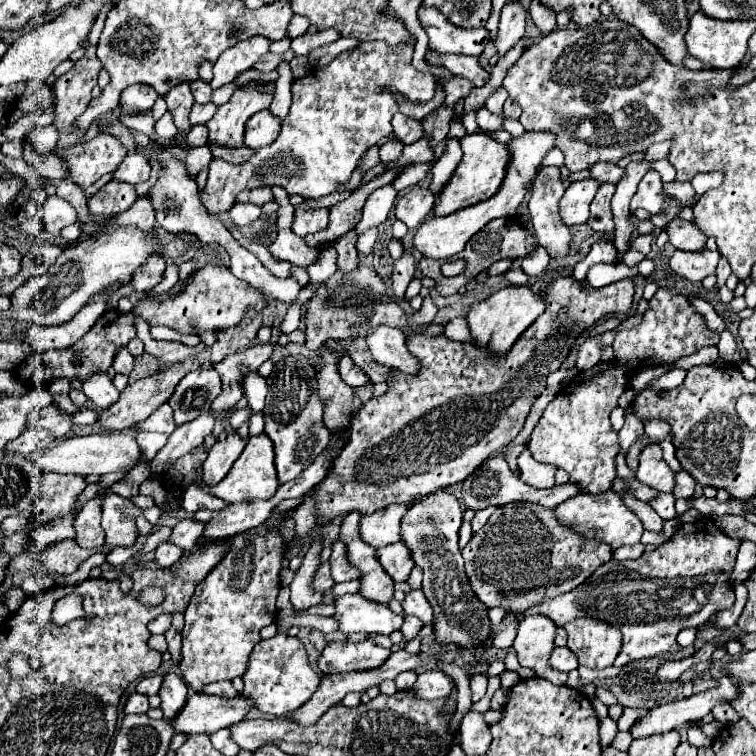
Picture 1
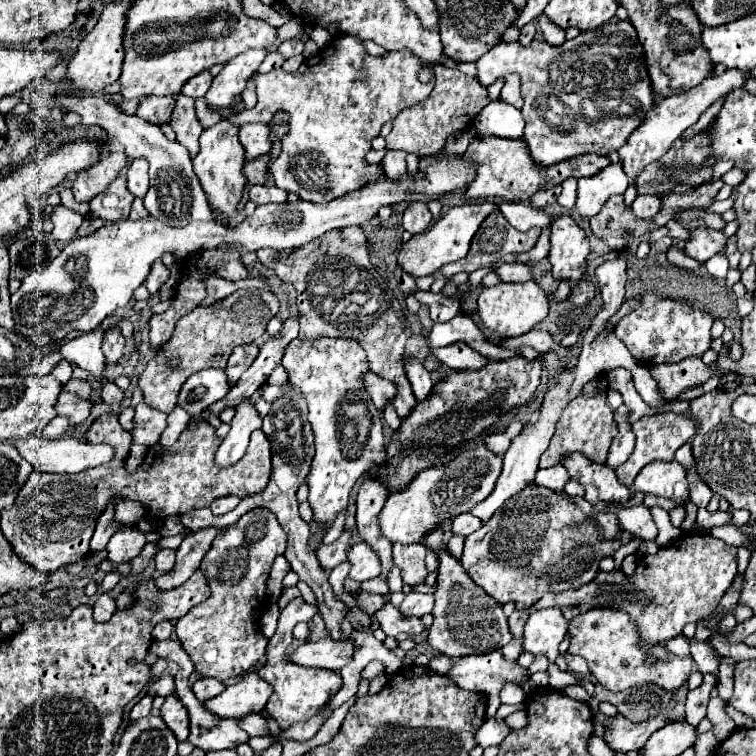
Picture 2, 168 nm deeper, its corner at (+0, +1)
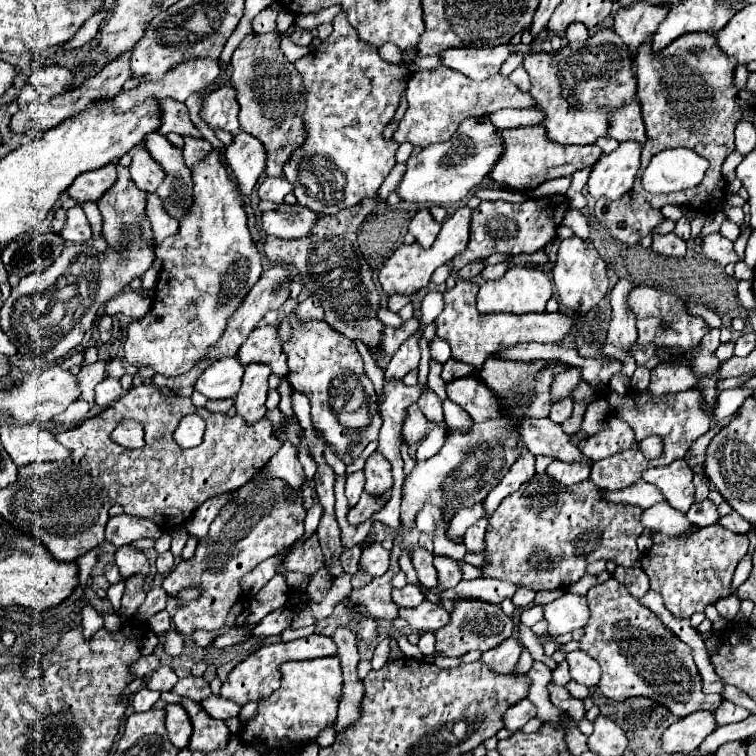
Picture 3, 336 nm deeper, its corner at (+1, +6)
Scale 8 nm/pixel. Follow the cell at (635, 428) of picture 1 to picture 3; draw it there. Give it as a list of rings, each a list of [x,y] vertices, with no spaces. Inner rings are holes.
[[[619,279],[619,283],[611,291],[611,325],[607,331],[607,339],[603,343],[603,353],[621,361],[621,373],[631,377],[635,373],[635,359],[631,359],[631,347],[637,343],[637,329],[635,329],[635,315],[627,309],[627,293],[635,285],[627,279]]]

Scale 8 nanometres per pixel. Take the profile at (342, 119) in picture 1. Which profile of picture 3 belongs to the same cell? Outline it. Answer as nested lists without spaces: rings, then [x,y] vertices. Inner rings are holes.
[[[345,13],[335,17],[333,33],[325,39],[325,43],[319,45],[319,49],[295,61],[295,69],[303,79],[305,141],[291,153],[291,159],[285,163],[285,177],[295,187],[295,197],[303,207],[311,207],[313,211],[325,215],[335,215],[353,207],[365,197],[373,197],[393,169],[395,151],[399,145],[395,141],[385,141],[381,133],[401,103],[411,71],[405,63],[383,61],[375,45],[359,39]]]

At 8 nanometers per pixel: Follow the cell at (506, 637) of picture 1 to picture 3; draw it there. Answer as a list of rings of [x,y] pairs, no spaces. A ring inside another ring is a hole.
[[[719,525],[701,527],[691,537],[667,537],[657,533],[651,551],[641,557],[641,567],[651,579],[651,589],[663,597],[665,607],[675,617],[687,619],[731,593],[733,571],[747,553],[747,547],[747,535],[737,535]]]

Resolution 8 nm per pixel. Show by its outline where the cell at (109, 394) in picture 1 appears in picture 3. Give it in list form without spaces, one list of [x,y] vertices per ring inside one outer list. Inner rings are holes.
[[[103,379],[95,391],[95,403],[97,405],[111,405],[123,395],[123,389],[117,379]]]

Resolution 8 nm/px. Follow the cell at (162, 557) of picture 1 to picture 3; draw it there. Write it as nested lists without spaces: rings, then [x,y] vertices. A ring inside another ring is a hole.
[[[165,551],[157,557],[155,561],[155,567],[157,567],[157,573],[169,573],[173,567],[175,567],[175,557],[171,551]]]

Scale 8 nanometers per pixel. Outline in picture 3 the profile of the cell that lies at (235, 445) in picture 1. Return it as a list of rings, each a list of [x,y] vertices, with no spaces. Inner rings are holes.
[[[251,363],[251,367],[245,367],[241,389],[235,397],[235,409],[237,415],[245,419],[245,423],[257,423],[265,417],[265,397],[267,397],[267,377],[271,375],[271,369],[267,365]]]

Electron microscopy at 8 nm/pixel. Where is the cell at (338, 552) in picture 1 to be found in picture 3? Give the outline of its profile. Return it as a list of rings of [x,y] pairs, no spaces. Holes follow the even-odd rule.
[[[373,541],[373,543],[363,547],[361,561],[359,561],[359,571],[361,573],[379,577],[379,575],[383,575],[387,571],[387,567],[389,567],[389,551],[385,551],[381,547],[381,543]]]

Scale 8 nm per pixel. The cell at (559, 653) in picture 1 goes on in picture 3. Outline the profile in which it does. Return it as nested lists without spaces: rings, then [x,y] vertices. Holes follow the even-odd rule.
[[[577,649],[565,655],[565,661],[569,663],[569,671],[571,671],[571,679],[577,683],[583,683],[587,687],[595,687],[599,683],[601,677],[601,669],[599,663],[595,659],[591,659],[585,651]]]

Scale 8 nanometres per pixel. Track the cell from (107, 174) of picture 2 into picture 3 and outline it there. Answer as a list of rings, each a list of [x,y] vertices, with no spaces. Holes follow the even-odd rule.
[[[109,163],[99,171],[79,175],[79,179],[75,179],[75,183],[71,183],[71,187],[65,193],[77,203],[97,201],[115,183],[115,179],[117,179],[117,163]]]

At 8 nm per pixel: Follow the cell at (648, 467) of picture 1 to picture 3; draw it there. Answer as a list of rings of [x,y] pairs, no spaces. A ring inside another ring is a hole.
[[[677,459],[665,467],[647,469],[643,471],[643,479],[657,485],[673,509],[679,509],[683,513],[689,511],[695,495],[695,485],[693,471],[685,459]]]

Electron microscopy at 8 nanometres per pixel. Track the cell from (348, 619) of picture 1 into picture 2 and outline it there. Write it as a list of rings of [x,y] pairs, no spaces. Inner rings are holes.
[[[390,602],[376,612],[376,618],[380,620],[380,626],[382,630],[386,632],[386,636],[398,636],[400,632],[406,632],[406,634],[424,634],[424,624],[420,622],[418,616],[404,616],[400,614],[400,610],[396,606],[392,606]]]

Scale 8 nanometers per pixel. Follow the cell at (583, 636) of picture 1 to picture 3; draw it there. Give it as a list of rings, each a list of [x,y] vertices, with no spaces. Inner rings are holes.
[[[611,577],[609,581],[591,587],[587,593],[587,603],[589,603],[591,617],[589,617],[587,625],[583,627],[585,634],[581,637],[579,645],[601,666],[602,678],[599,681],[599,689],[605,697],[609,697],[613,701],[625,701],[635,695],[645,695],[645,697],[651,697],[653,701],[665,705],[677,717],[685,717],[699,709],[715,711],[719,707],[719,703],[723,701],[721,695],[705,695],[701,691],[701,677],[693,663],[691,647],[685,645],[683,641],[679,641],[669,629],[665,629],[663,623],[655,617],[655,613],[649,611],[647,607],[643,607],[637,599],[633,599],[621,583],[617,583]]]

